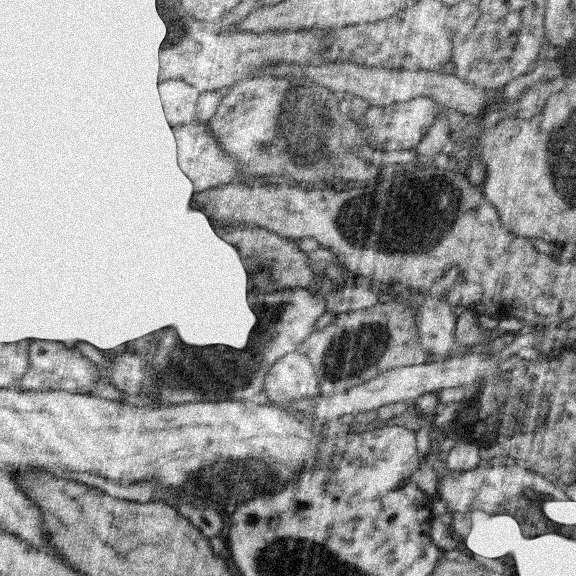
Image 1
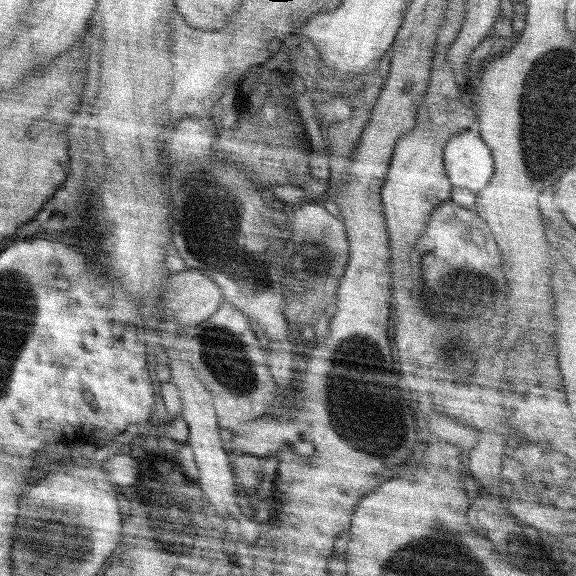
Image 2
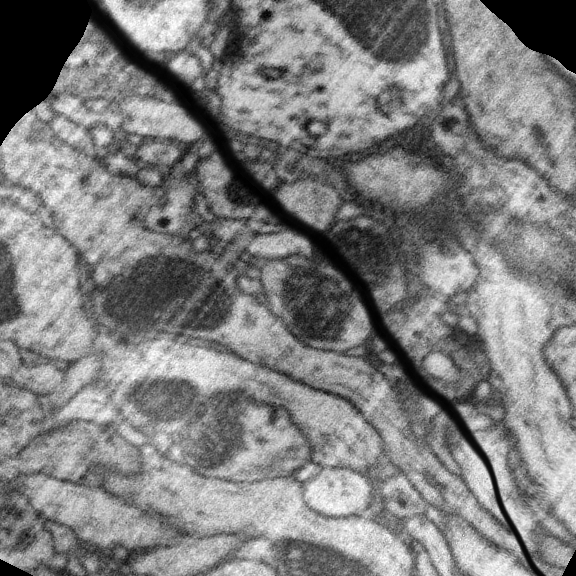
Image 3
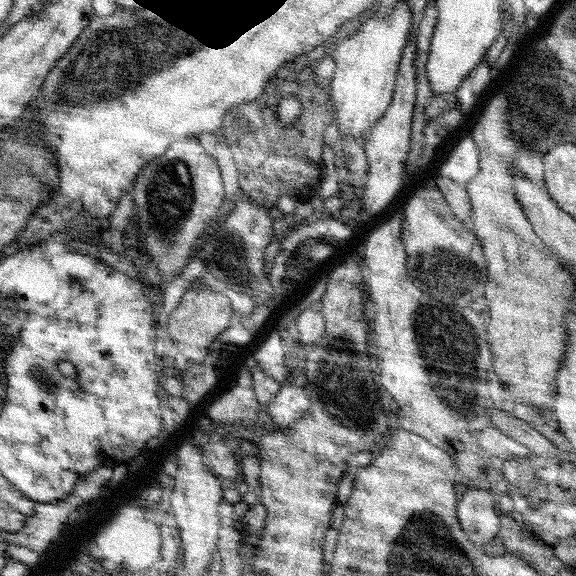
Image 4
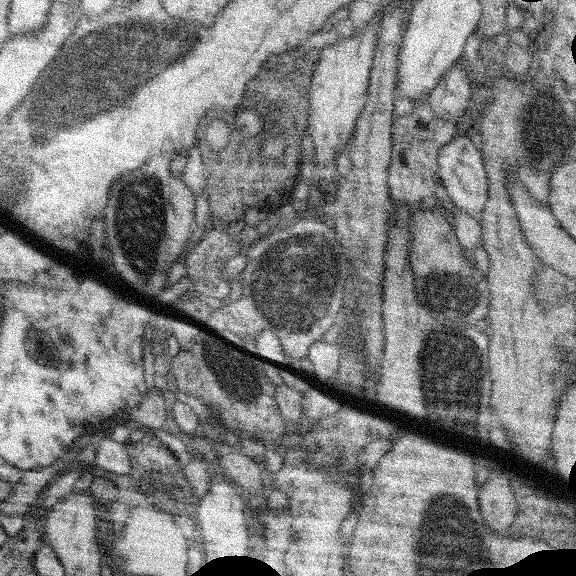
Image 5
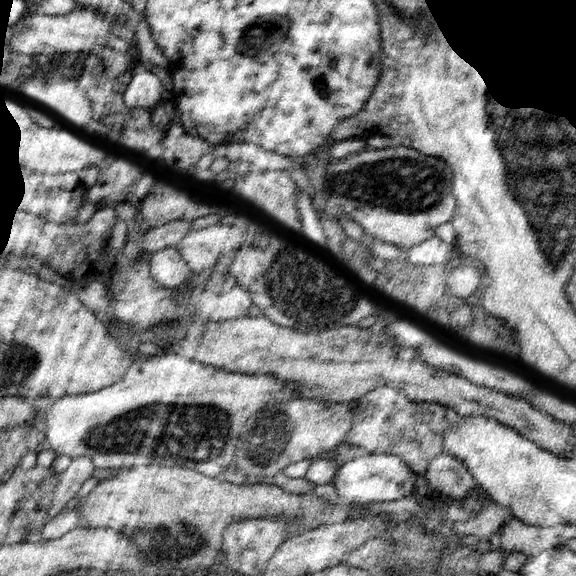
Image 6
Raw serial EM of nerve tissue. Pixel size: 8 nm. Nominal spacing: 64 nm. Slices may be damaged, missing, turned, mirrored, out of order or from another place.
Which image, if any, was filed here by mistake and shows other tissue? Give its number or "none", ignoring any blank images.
none

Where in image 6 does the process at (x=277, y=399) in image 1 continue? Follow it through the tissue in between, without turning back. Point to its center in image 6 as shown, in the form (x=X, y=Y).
(x=269, y=196)

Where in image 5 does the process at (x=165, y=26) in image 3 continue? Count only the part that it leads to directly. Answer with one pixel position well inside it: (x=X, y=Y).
(x=71, y=527)

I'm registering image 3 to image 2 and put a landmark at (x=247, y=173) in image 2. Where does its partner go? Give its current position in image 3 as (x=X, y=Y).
(x=395, y=315)

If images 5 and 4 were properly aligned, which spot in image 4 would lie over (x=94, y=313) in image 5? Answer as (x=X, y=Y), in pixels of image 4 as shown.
(x=93, y=342)

